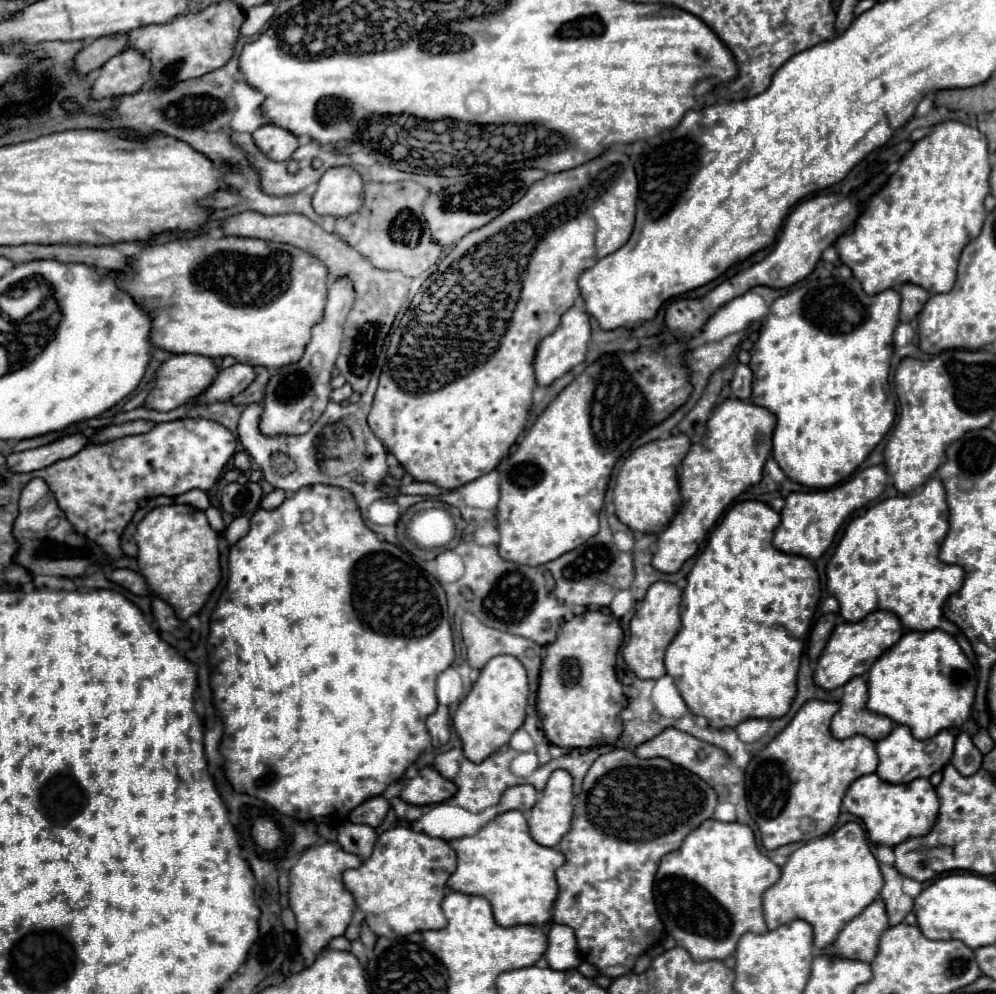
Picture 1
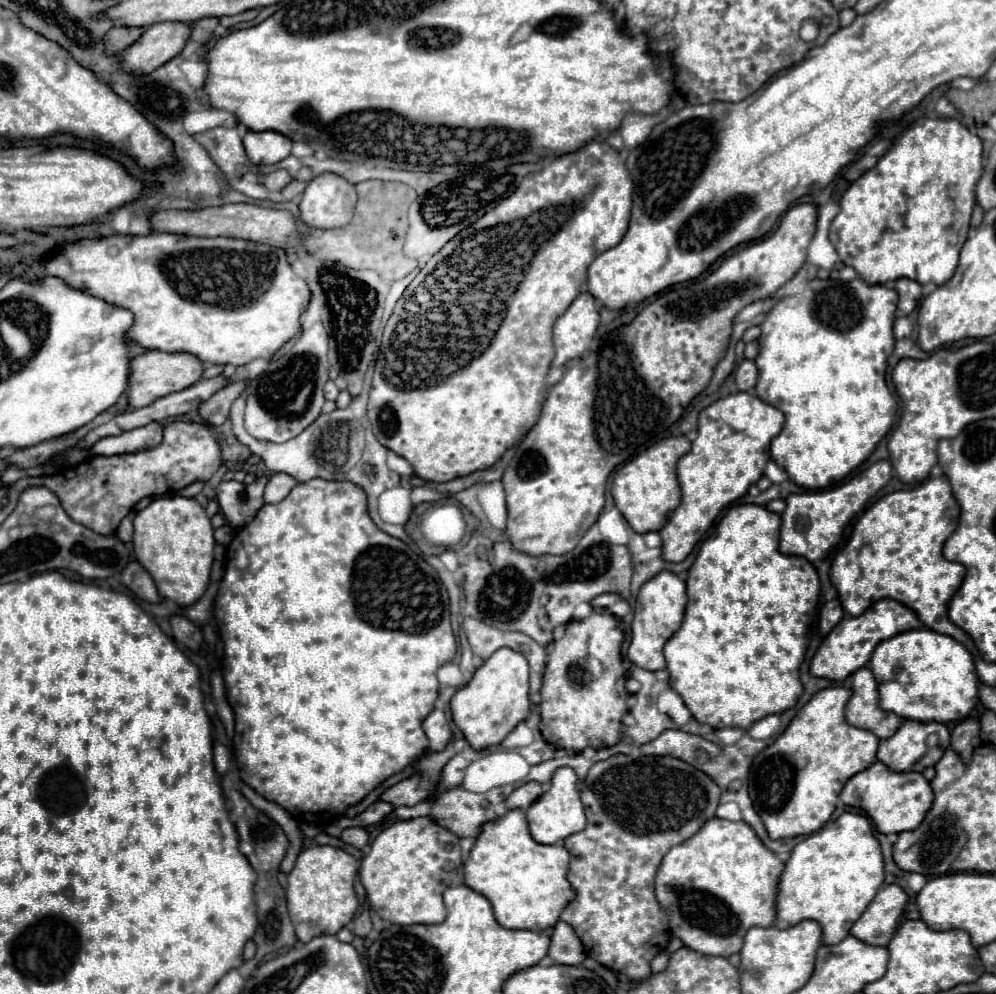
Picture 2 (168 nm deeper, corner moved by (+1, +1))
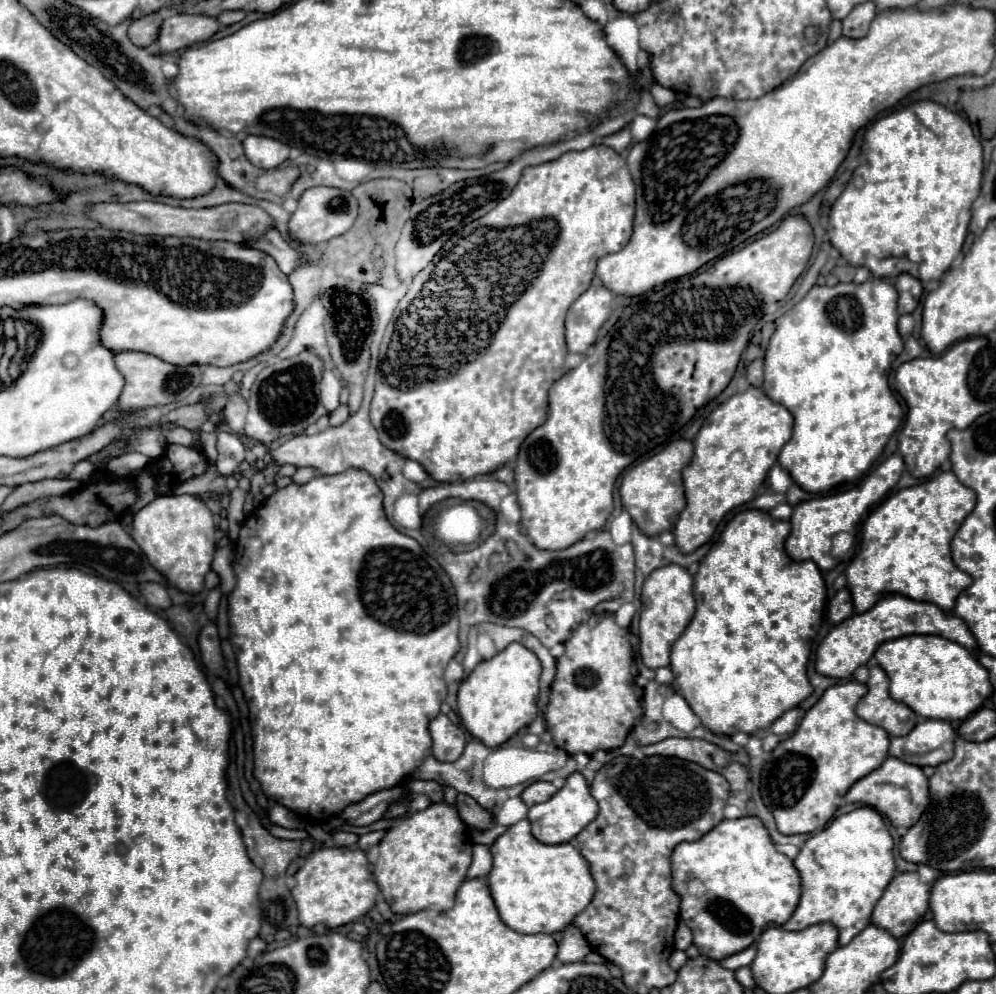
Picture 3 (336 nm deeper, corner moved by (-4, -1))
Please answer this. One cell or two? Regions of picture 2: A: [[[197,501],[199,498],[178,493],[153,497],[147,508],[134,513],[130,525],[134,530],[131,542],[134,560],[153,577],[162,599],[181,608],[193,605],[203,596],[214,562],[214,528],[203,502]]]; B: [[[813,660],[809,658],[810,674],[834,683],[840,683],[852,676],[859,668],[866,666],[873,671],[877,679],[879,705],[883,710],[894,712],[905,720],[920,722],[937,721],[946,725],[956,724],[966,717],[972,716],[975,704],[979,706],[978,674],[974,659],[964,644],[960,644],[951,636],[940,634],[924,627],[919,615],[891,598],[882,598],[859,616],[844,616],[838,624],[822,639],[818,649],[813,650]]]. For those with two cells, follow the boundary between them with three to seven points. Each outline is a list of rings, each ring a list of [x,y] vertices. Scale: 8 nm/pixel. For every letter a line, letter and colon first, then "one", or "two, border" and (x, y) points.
A: one
B: two, border (923, 627), (901, 631), (887, 639), (883, 639), (874, 648), (867, 665)

